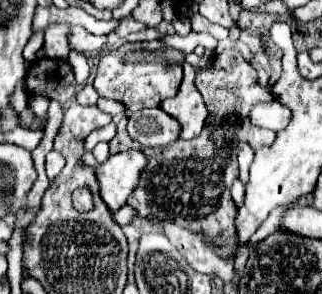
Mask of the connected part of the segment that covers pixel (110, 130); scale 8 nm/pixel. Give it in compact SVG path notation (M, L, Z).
M113 122L107 124L107 126L103 126L103 128L93 130L93 132L85 138L85 148L87 148L87 152L93 150L95 144L99 144L99 142L109 142L109 140L115 136L115 130L117 130L117 128L115 128Z

